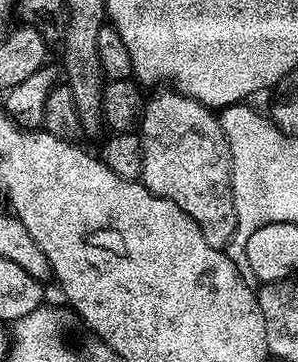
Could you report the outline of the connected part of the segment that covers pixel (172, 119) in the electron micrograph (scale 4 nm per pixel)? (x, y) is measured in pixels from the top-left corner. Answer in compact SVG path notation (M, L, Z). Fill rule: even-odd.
M164 89L161 95L156 95L147 100L144 104L144 115L140 118L140 126L138 128L138 138L140 141L140 173L142 182L158 197L162 197L166 201L174 201L174 205L178 205L178 209L182 209L182 213L186 213L198 225L198 229L202 229L202 237L206 237L206 245L214 245L215 247L227 248L229 241L234 237L234 229L236 228L236 214L234 213L234 197L232 196L232 158L230 157L230 149L226 137L220 128L219 118L209 108L203 107L196 99L190 99L185 95L179 94L171 89Z

